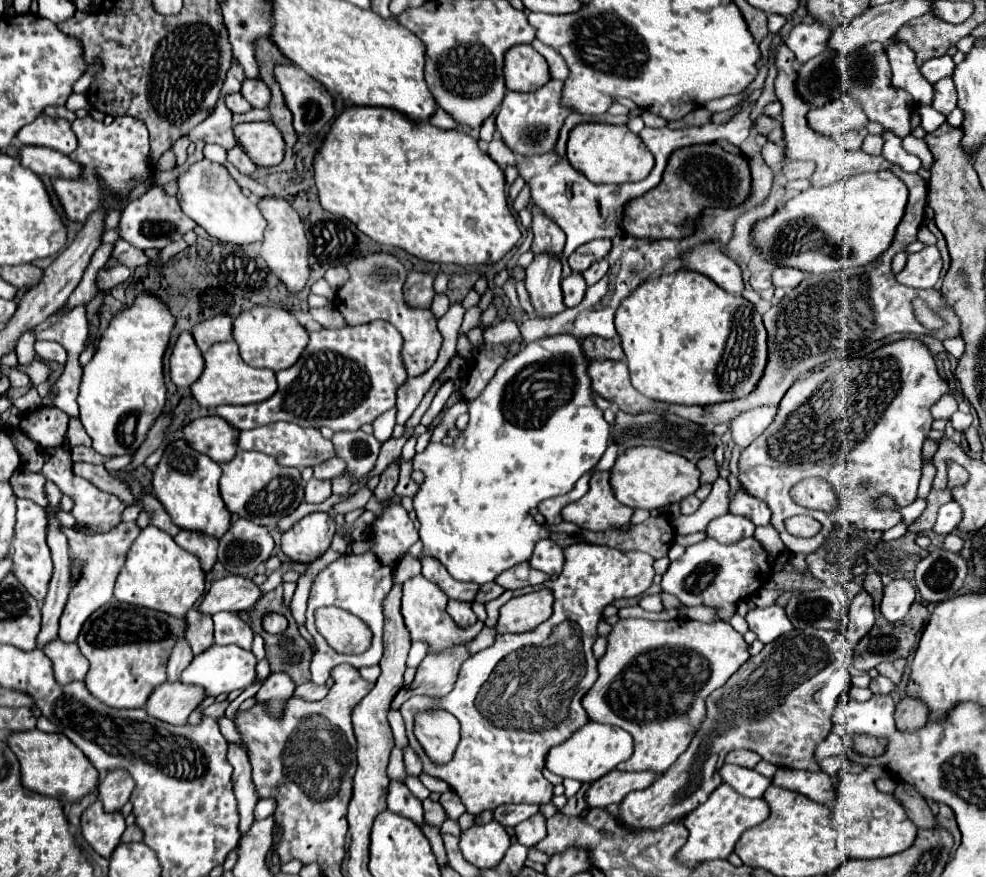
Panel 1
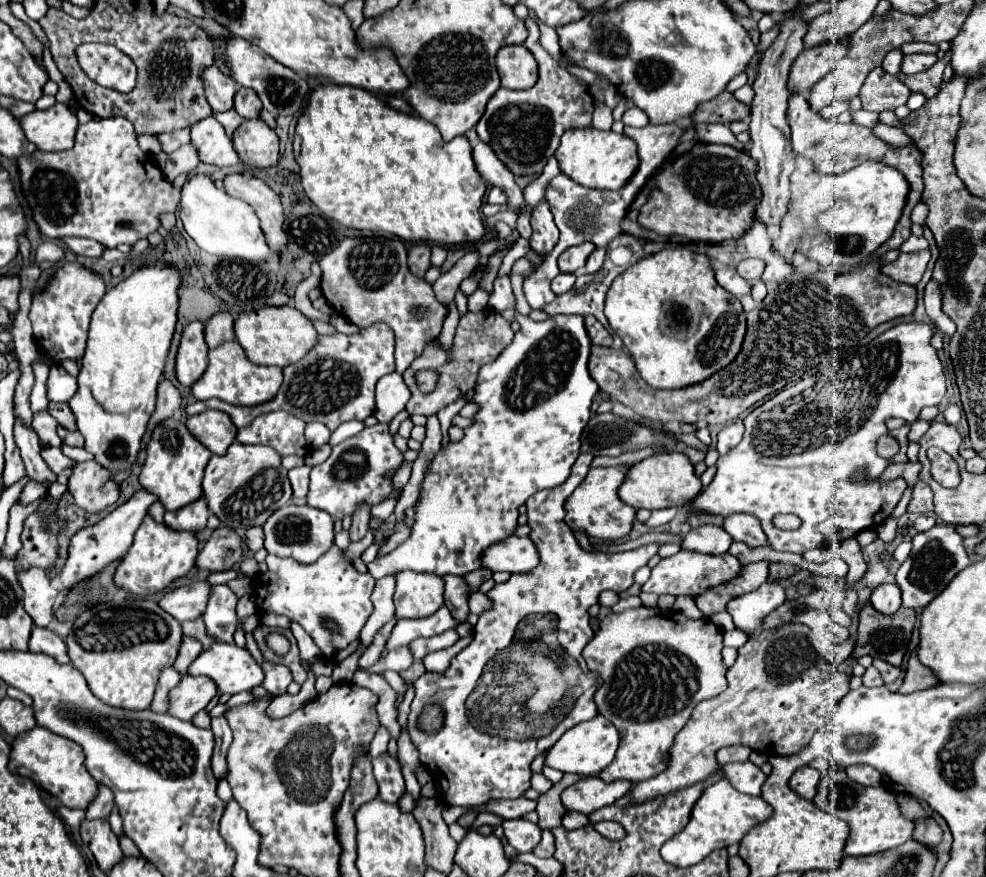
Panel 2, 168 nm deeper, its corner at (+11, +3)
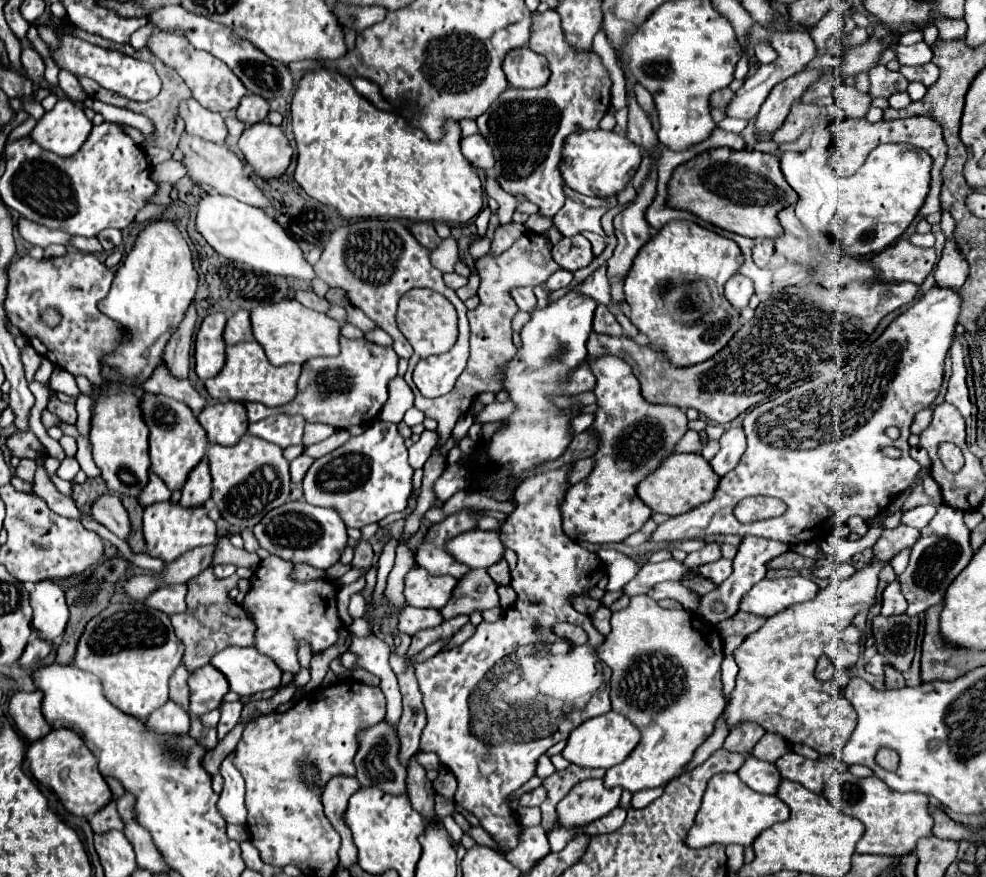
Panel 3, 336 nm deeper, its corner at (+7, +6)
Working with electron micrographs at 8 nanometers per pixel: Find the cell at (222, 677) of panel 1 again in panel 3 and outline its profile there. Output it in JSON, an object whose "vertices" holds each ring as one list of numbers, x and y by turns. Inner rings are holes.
{"vertices":[[228,646,220,650,210,664,228,678,230,690,240,696,276,688,282,678,280,668,270,658,258,654,256,648]]}

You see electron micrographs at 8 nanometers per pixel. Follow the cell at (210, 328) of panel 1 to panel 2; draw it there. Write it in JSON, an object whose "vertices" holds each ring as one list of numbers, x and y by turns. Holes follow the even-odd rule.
{"vertices":[[216,313,210,321,206,321,206,343,210,349,220,343,234,341,234,317,230,313]]}

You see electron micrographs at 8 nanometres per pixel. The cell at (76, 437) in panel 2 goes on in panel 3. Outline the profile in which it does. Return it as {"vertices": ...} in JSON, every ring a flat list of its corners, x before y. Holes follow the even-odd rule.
{"vertices":[[52,398,52,400,48,402,48,408,50,408,60,420,64,420,64,422,68,422,68,424,76,424,76,420,78,420,78,414,76,414,74,404,64,404,64,402,60,402,58,398]]}

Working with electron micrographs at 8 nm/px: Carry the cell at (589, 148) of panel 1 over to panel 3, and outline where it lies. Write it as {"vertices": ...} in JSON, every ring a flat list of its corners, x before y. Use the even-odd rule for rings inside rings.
{"vertices":[[586,130,570,134,564,142,560,172,564,182,586,196,614,196,632,180,642,162,640,148,626,136,606,130]]}

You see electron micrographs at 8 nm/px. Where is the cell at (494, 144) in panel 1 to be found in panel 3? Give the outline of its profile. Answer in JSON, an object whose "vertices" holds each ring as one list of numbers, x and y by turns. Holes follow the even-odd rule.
{"vertices":[[474,134,470,138,462,138,462,154,470,160,470,164,474,168,494,168,494,156,492,156,492,148,488,146,488,142,484,142,484,138,480,134]]}

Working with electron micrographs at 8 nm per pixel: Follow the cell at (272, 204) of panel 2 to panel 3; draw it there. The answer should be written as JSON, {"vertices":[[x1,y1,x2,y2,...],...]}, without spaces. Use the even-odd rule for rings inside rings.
{"vertices":[[182,134,180,136,180,144,178,150,184,152,184,164,188,168,188,174,200,182,200,184,210,184,214,188,214,192,220,192,222,196,232,196,244,204,250,204,254,208,272,208,272,200,264,196,264,192,258,188,258,184,244,174,244,164,240,162,240,158,228,150,226,146,216,146,212,142,204,142,200,138,190,138,190,134]]}

